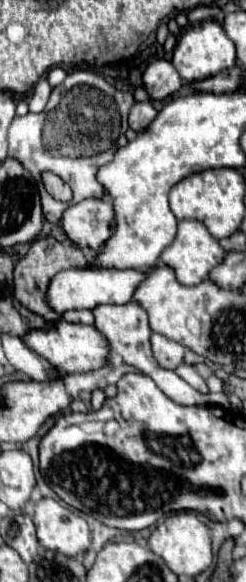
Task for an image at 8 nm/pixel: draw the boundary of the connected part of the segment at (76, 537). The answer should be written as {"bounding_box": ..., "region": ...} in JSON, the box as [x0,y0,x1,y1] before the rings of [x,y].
{"bounding_box":[33,498,91,558],"region":[[[43,498],[35,504],[33,522],[37,538],[45,550],[75,558],[85,554],[91,546],[87,522],[53,498]]]}

